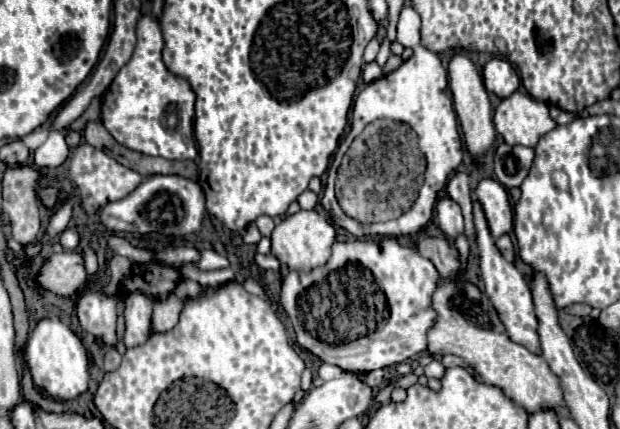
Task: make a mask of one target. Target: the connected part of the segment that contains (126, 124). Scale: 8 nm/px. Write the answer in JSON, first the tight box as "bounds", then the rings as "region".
{"bounds":[103,16,197,160],"region":[[[143,16],[137,24],[137,44],[131,60],[119,70],[105,92],[103,124],[109,134],[123,146],[167,160],[193,160],[197,146],[193,138],[193,104],[195,94],[187,80],[171,74],[161,58],[163,36],[153,16]]]}

